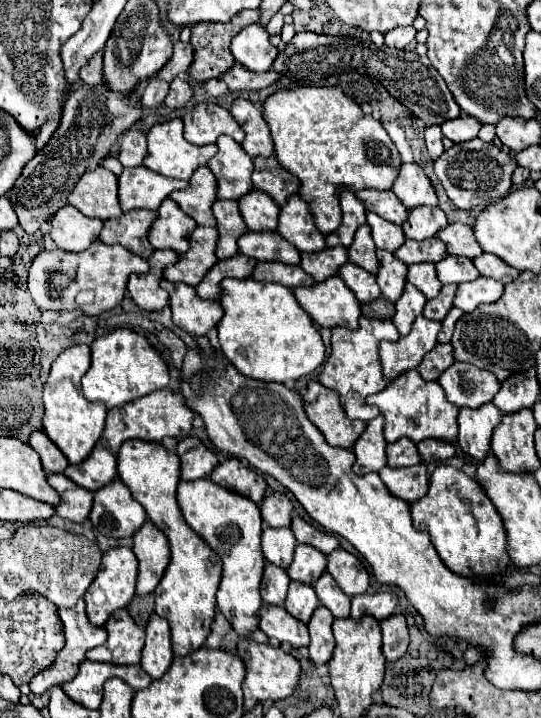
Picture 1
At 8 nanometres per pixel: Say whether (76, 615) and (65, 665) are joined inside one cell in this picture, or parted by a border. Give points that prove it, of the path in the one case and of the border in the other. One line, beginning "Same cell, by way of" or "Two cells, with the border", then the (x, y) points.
Same cell, by way of (71, 631)

